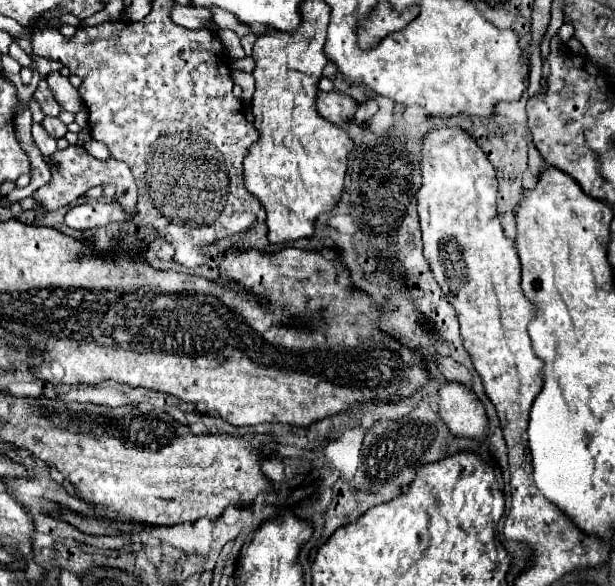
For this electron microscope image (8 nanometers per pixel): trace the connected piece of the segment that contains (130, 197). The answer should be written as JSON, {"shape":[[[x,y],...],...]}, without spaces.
{"shape":[[[76,143],[76,145],[68,145],[66,149],[50,155],[50,171],[52,171],[52,179],[46,185],[42,185],[40,189],[36,189],[32,195],[36,199],[36,203],[42,205],[46,211],[56,211],[60,207],[66,207],[66,205],[74,203],[76,199],[80,199],[88,189],[92,189],[96,185],[106,185],[106,183],[116,185],[116,189],[118,189],[116,199],[128,215],[136,207],[138,187],[136,187],[136,181],[124,161],[118,161],[118,159],[100,161],[100,159],[92,157],[80,143]]]}

